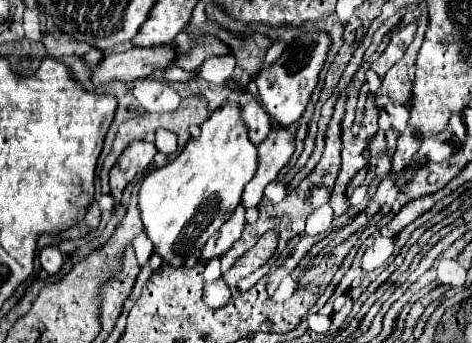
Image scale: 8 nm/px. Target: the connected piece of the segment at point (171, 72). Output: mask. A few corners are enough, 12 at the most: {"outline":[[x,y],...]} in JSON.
{"outline":[[169,64],[161,74],[167,82],[187,82],[193,72]]}

